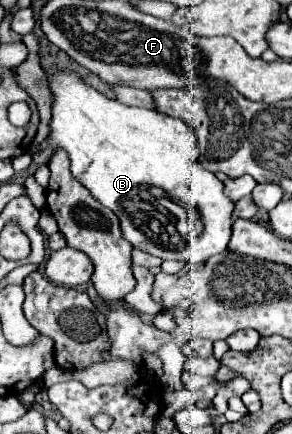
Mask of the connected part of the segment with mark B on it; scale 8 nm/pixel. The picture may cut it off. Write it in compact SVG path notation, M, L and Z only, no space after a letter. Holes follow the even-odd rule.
M54 68L54 72L46 76L46 84L52 94L52 118L48 124L50 134L42 142L42 148L60 148L68 154L72 174L92 192L96 200L114 210L120 218L124 238L134 248L162 260L182 260L186 264L206 262L210 256L226 250L232 234L234 202L224 196L224 184L200 166L200 152L186 122L156 110L140 110L120 104L86 84L84 78L72 70ZM160 188L174 200L160 200Z

